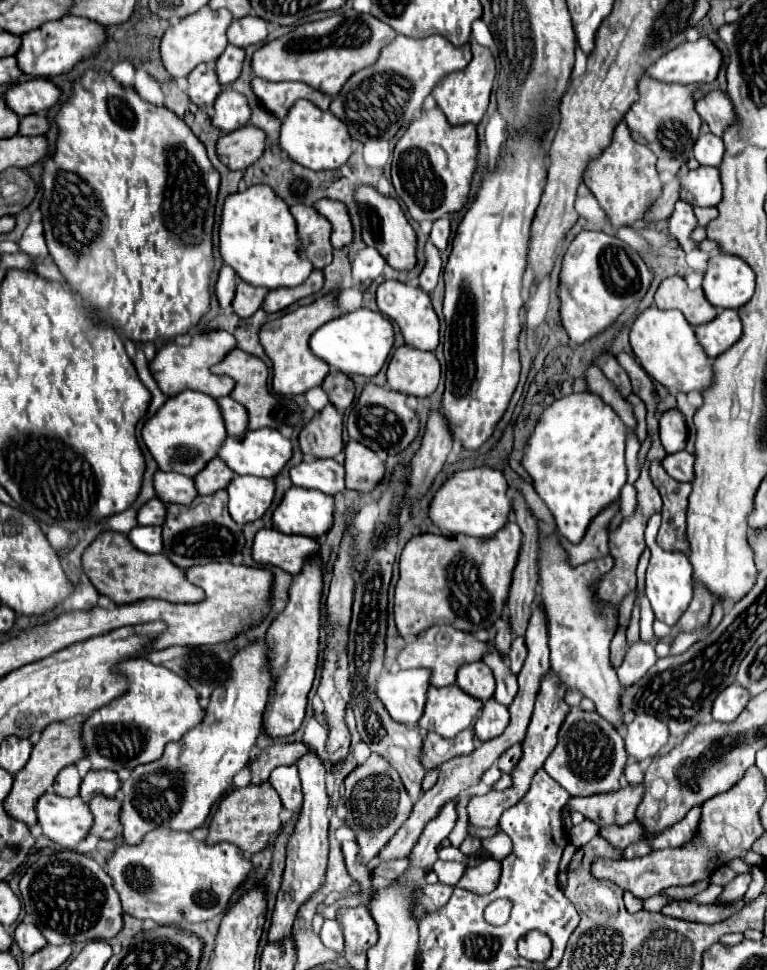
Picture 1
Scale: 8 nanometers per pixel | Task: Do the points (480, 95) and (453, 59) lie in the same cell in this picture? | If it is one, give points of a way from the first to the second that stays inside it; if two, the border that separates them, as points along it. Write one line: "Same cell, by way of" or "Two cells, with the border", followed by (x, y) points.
Two cells, with the border (431, 94), (438, 82), (441, 82), (445, 77), (453, 73), (464, 70), (470, 64), (472, 53), (469, 43)

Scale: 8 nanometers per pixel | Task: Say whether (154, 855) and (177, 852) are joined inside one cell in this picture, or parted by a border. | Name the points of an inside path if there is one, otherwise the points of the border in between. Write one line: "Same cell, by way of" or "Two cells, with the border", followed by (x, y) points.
Same cell, by way of (163, 846)

